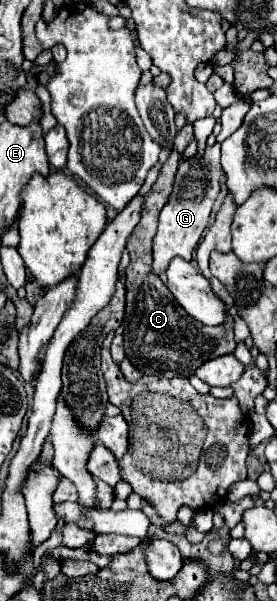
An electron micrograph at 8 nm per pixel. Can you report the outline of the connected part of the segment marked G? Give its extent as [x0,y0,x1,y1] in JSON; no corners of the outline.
[151,143,223,277]

